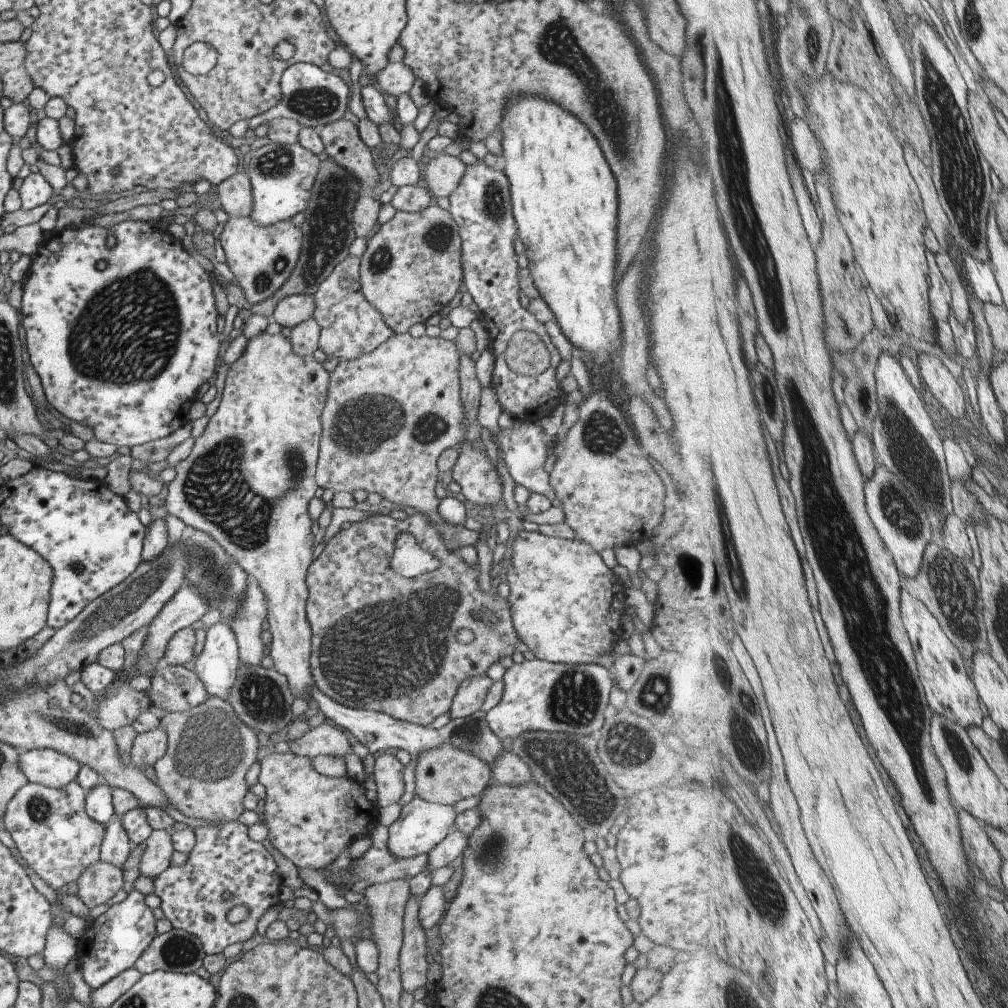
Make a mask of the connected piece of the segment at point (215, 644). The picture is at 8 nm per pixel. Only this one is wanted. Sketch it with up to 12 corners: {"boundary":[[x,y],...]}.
{"boundary":[[230,625],[206,629],[192,660],[208,696],[227,701],[238,664]]}

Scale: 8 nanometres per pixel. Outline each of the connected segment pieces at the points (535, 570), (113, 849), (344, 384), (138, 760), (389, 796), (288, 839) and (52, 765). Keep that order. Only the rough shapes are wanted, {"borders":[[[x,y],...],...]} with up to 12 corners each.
{"borders":[[[521,528],[511,626],[535,659],[596,664],[625,588],[589,544]],[[122,816],[105,827],[99,861],[121,868],[133,845]],[[392,333],[338,362],[315,484],[437,514],[465,436],[453,341]],[[160,724],[136,734],[130,763],[144,771],[165,754],[167,739]],[[393,754],[374,759],[381,811],[403,794],[403,767]],[[267,754],[267,840],[321,869],[382,813],[362,783]],[[51,748],[17,753],[29,783],[63,788],[79,763]]]}

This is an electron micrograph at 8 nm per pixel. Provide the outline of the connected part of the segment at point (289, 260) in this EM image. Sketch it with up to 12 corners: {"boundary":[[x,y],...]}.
{"boundary":[[251,218],[220,226],[225,264],[254,305],[289,278],[301,229]]}

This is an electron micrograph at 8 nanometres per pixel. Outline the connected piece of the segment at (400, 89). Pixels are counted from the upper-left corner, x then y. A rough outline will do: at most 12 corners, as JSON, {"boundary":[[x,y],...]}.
{"boundary":[[388,62],[375,76],[377,88],[393,98],[406,94],[413,72]]}

